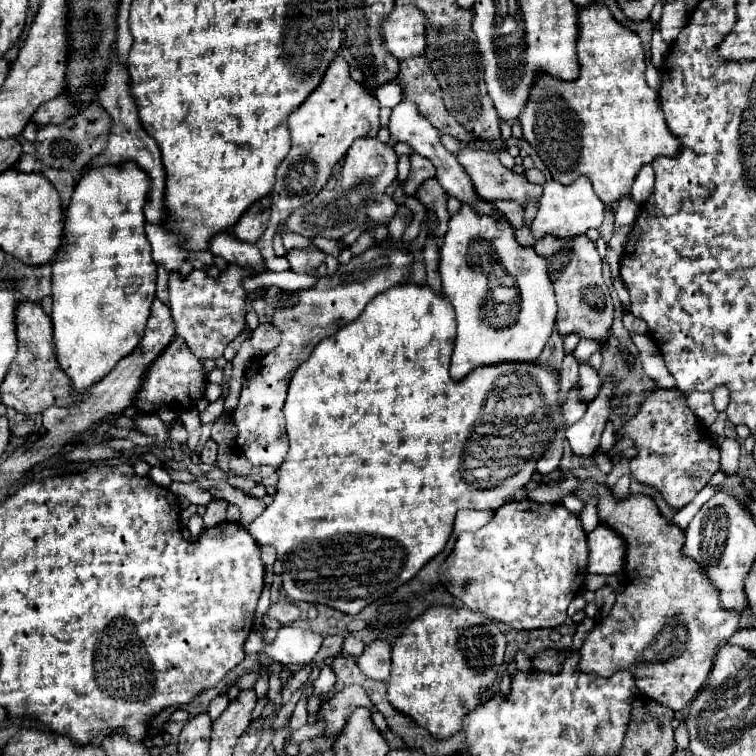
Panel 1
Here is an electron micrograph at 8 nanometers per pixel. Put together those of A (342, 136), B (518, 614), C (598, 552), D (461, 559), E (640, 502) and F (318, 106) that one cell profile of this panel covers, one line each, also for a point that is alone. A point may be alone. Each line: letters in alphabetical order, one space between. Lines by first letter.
A F
B D
C
E

